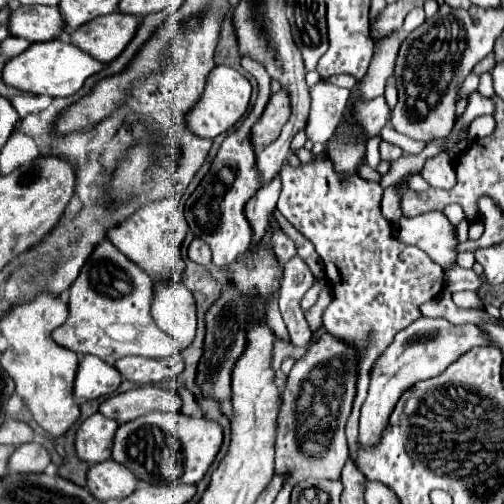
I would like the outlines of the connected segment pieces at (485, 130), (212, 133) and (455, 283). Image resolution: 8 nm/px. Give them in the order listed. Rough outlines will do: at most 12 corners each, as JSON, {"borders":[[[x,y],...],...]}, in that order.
{"borders":[[[478,116],[470,124],[468,140],[490,136],[494,116]],[[216,66],[188,112],[200,138],[224,134],[244,116],[252,86]],[[454,266],[446,272],[446,290],[478,290],[484,278]]]}

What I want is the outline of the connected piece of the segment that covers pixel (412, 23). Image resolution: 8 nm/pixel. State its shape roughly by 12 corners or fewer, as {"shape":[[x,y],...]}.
{"shape":[[412,10],[406,16],[404,32],[416,30],[426,18],[424,10]]}

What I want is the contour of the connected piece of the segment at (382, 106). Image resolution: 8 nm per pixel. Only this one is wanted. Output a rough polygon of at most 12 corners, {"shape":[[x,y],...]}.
{"shape":[[384,98],[358,102],[354,118],[370,138],[380,134],[390,108]]}

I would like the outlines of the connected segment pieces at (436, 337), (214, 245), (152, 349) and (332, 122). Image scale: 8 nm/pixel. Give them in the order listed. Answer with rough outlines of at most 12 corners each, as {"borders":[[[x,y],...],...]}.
{"borders":[[[418,318],[372,370],[360,442],[376,444],[402,392],[476,346],[474,324]],[[270,76],[258,82],[250,116],[220,146],[186,202],[186,220],[228,266],[250,248],[246,202],[262,188],[252,126],[270,98]],[[108,240],[70,286],[58,346],[166,358],[154,282]],[[326,80],[310,92],[310,142],[326,144],[350,92]]]}

